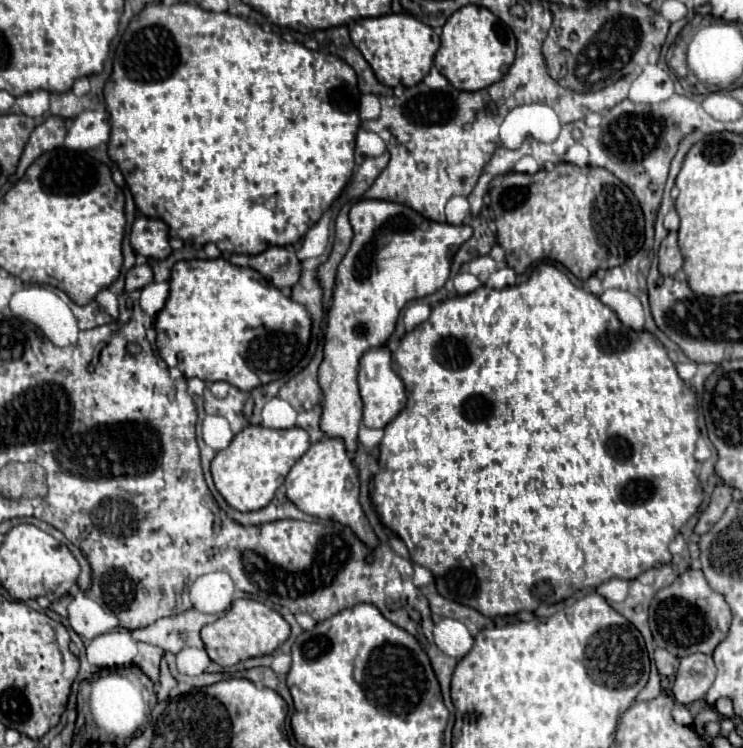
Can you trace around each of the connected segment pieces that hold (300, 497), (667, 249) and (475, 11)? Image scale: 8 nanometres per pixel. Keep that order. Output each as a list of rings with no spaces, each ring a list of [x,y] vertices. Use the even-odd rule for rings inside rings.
[[[325,438],[311,444],[301,460],[289,470],[283,486],[287,498],[305,514],[349,526],[363,544],[369,548],[379,546],[379,540],[359,506],[359,476],[341,438]]]
[[[669,232],[659,246],[659,272],[663,276],[675,276],[683,266],[683,254],[677,246],[677,234]]]
[[[467,4],[451,14],[441,32],[441,48],[435,54],[435,68],[457,90],[481,90],[499,82],[515,60],[515,36],[493,12],[483,6]]]

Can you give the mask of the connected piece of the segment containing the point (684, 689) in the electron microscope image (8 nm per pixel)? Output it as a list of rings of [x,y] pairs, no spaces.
[[[691,654],[681,658],[673,682],[673,698],[679,704],[693,704],[705,696],[715,680],[715,664],[707,654]]]

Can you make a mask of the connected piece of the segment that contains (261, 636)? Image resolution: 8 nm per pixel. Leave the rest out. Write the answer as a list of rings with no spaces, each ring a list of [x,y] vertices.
[[[251,598],[235,600],[231,604],[229,612],[225,612],[219,620],[203,626],[203,630],[201,630],[201,640],[205,642],[205,652],[219,666],[233,666],[247,658],[271,654],[287,638],[289,638],[289,624],[285,622],[285,618],[277,610],[267,608],[265,604],[255,602]]]

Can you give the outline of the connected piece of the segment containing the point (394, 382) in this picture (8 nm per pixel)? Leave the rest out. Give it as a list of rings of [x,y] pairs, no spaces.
[[[385,346],[363,354],[359,364],[359,392],[363,398],[363,424],[367,428],[385,428],[387,422],[393,420],[399,410],[403,410],[407,402],[405,388],[401,378],[391,368],[391,352]]]

